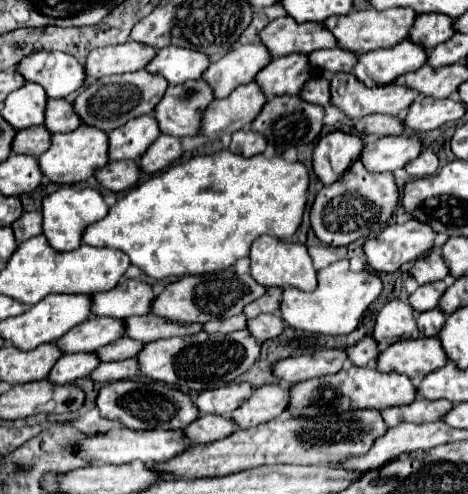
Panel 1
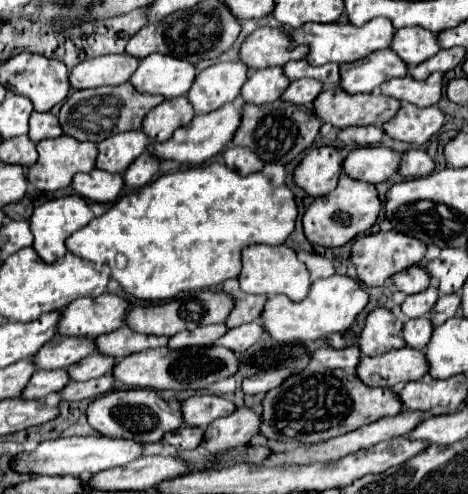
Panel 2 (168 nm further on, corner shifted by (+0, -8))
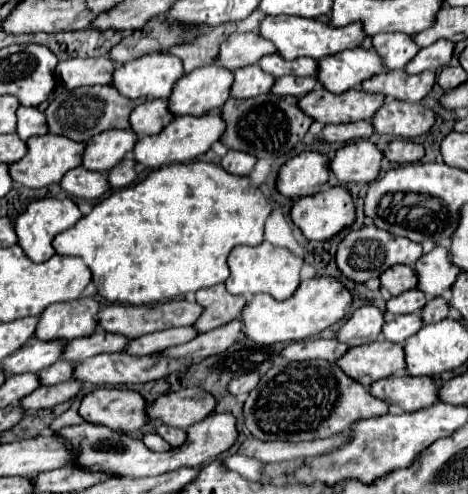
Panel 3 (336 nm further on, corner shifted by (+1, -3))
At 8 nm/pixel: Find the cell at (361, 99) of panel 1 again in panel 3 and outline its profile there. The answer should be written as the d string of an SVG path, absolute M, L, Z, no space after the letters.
M315 85L313 91L299 99L299 109L305 111L313 121L327 123L349 123L371 119L373 113L383 105L383 95L365 93L361 89L349 89L341 95L329 93L325 87Z

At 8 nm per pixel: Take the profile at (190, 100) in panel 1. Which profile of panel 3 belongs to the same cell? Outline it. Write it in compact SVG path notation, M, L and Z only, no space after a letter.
M147 99L133 109L129 123L137 135L155 135L157 131L163 131L171 119L173 115L167 107L167 99Z

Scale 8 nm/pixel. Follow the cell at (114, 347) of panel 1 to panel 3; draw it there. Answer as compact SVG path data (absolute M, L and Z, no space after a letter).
M59 359L59 363L53 363L51 367L39 371L37 377L39 377L41 385L57 385L57 383L69 381L73 377L73 369L75 369L73 363L67 363L63 359Z

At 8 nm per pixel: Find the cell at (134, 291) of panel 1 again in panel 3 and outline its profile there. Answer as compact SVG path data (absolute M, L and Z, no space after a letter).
M77 299L73 303L55 303L39 315L35 337L43 341L51 339L77 339L87 337L97 327L95 315L99 311L97 301Z

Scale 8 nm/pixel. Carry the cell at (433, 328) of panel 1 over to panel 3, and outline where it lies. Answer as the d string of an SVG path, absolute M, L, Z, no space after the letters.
M419 313L399 315L399 317L389 319L383 325L383 337L391 343L405 343L405 339L415 335L415 331L419 331L419 327L423 327L423 321L421 321Z

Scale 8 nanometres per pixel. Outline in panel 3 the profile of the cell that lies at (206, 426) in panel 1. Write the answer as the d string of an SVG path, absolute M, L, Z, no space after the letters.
M159 425L157 433L171 445L171 447L179 447L185 443L187 433L183 429L175 429L175 427L167 427L167 425Z

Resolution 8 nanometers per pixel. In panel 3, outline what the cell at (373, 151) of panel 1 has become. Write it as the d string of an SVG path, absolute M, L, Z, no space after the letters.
M369 141L343 145L329 161L329 171L339 183L371 183L379 177L383 153Z

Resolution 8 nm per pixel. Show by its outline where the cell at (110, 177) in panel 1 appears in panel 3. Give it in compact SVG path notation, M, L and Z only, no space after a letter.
M75 167L63 175L61 187L71 197L95 201L95 199L103 197L103 193L109 191L109 181L103 173L87 171L83 167Z

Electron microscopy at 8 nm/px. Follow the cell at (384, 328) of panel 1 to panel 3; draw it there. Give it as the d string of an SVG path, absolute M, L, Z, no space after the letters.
M361 307L341 325L341 329L337 331L337 341L347 343L349 347L371 343L379 337L383 323L385 317L377 307Z

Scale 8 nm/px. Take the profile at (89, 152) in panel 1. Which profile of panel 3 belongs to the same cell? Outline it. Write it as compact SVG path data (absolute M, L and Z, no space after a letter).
M41 135L41 137L31 137L27 139L27 155L23 161L17 161L9 165L9 175L13 181L25 185L25 187L45 187L51 183L59 183L61 177L69 171L81 165L83 157L83 143L75 143L71 139L63 139L61 135Z

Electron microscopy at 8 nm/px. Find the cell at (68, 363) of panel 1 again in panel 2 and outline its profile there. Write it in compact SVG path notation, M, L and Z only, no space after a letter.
M56 370L56 372L36 372L28 386L22 392L22 398L30 398L30 400L44 400L50 392L58 392L68 384L68 372Z

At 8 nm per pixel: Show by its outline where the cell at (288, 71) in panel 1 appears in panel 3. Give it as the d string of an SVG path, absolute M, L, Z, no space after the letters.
M247 65L235 71L233 75L235 75L235 81L231 85L231 97L237 97L237 99L269 93L271 85L275 83L275 77L265 73L259 65Z

